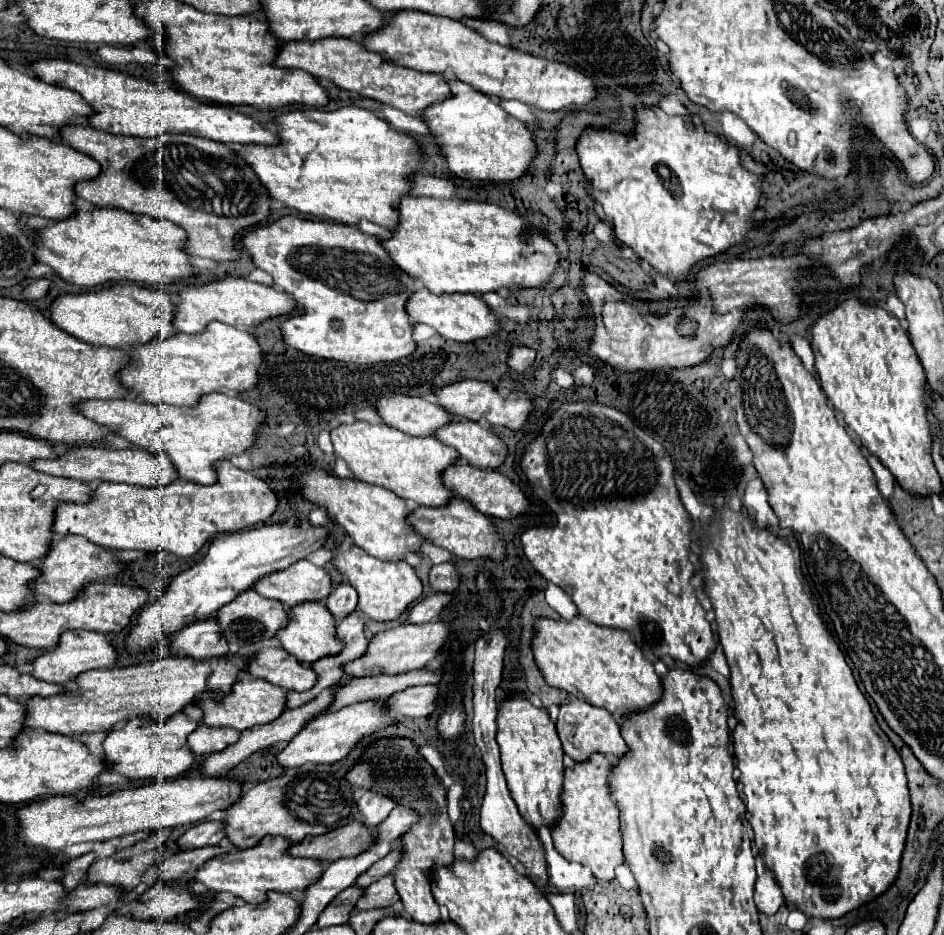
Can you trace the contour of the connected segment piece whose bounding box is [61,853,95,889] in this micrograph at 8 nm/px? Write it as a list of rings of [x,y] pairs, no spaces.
[[[87,853],[87,855],[83,855],[83,857],[77,857],[77,859],[71,859],[63,869],[65,869],[65,875],[63,875],[63,879],[61,879],[61,883],[65,885],[65,887],[69,887],[69,889],[73,889],[73,887],[77,887],[77,883],[79,883],[79,879],[87,873],[87,869],[89,869],[89,865],[93,863],[93,859],[95,859],[95,853]]]

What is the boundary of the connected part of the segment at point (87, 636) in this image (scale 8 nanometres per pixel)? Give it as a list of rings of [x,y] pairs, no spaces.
[[[65,631],[61,635],[59,647],[53,651],[37,657],[33,661],[33,677],[47,681],[47,683],[61,683],[67,685],[75,681],[81,673],[91,671],[91,669],[103,669],[103,667],[113,667],[117,661],[117,649],[111,645],[111,641],[97,631]]]

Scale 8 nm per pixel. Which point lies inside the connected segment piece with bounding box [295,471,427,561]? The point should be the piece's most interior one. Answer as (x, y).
(376, 519)

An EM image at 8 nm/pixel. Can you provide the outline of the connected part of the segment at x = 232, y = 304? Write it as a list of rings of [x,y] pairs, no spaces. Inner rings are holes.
[[[223,277],[213,283],[199,283],[199,285],[185,285],[179,293],[181,303],[177,305],[177,315],[175,315],[175,329],[181,333],[203,333],[203,329],[211,321],[227,323],[237,329],[249,329],[257,327],[263,321],[269,321],[273,317],[281,315],[291,315],[297,307],[293,297],[289,297],[283,291],[277,291],[273,287],[265,287],[259,283],[253,283],[249,279],[239,279],[239,277]]]

